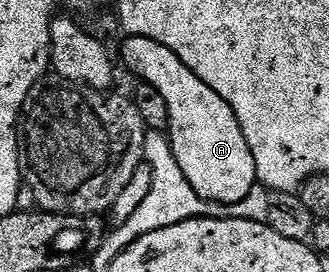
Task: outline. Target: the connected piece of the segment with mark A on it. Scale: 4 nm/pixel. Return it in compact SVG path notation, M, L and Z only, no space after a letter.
M127 36L122 41L123 64L142 83L153 86L161 98L165 98L165 106L169 106L169 139L173 158L181 166L190 186L201 199L213 203L229 204L241 202L249 190L257 185L255 167L253 166L253 150L249 150L249 142L245 142L245 134L241 134L241 126L237 122L237 114L217 94L217 90L209 90L169 46L161 46L161 42L153 42L153 38Z

